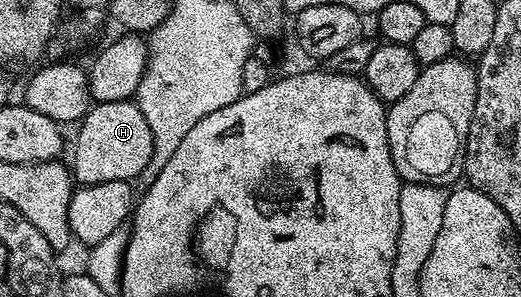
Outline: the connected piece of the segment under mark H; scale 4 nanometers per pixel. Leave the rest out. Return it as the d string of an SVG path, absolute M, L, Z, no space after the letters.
M135 101L97 102L84 115L80 128L70 161L70 169L79 185L102 184L106 180L132 182L147 171L154 140L150 124L146 124L146 116L142 116Z

